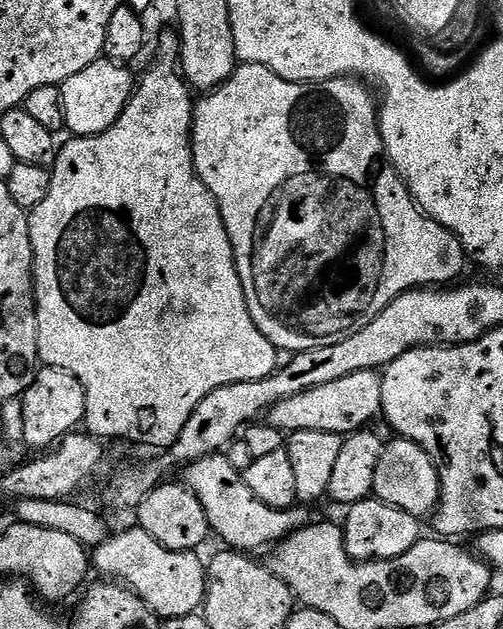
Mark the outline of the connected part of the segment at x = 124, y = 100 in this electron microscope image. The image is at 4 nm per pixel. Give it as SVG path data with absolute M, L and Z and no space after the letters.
M100 57L81 69L81 73L62 83L59 92L65 113L65 127L68 132L71 130L72 136L100 135L118 121L137 86L136 76L131 76L131 70L130 66Z

